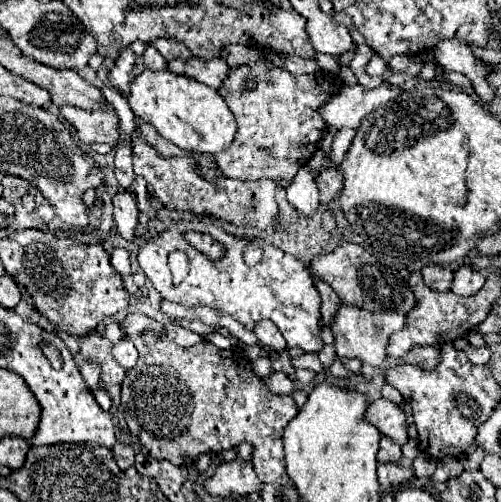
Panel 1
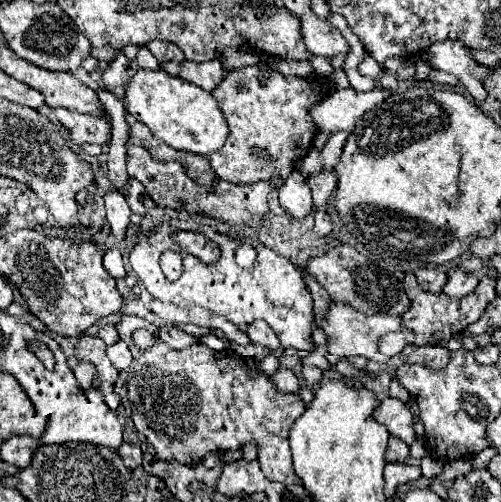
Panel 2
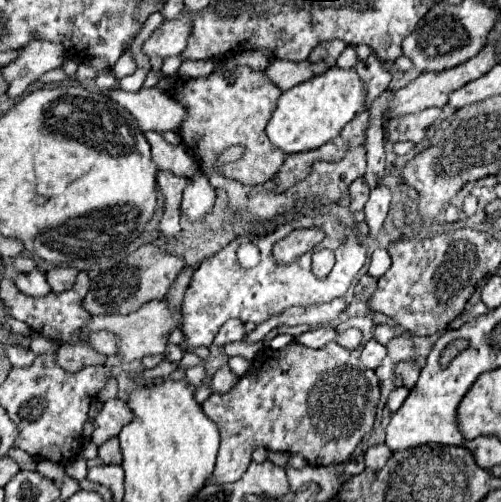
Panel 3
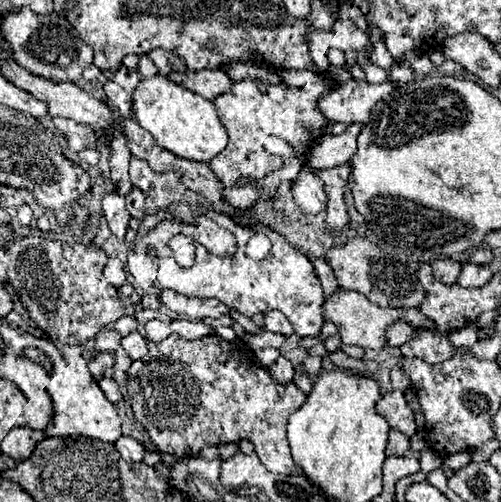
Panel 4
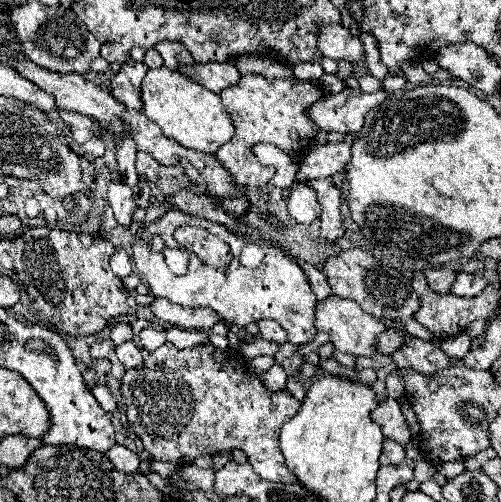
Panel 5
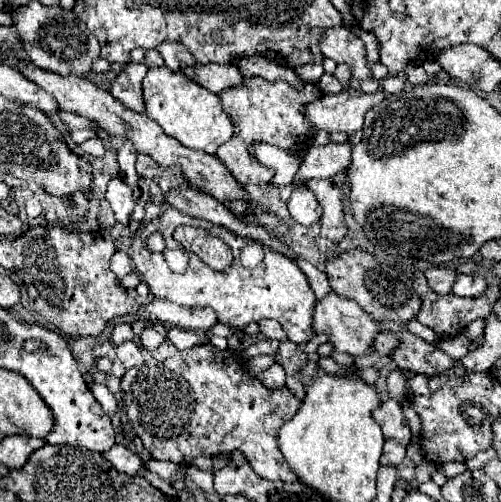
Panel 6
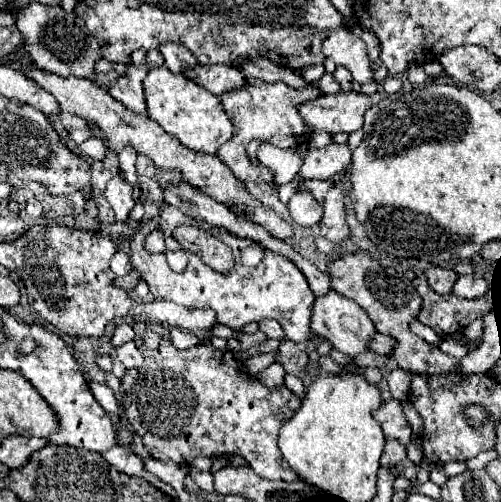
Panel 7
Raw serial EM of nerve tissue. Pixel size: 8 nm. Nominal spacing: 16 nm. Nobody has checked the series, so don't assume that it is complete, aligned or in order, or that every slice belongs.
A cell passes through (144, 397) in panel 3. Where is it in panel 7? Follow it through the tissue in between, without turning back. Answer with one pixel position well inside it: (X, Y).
(333, 443)

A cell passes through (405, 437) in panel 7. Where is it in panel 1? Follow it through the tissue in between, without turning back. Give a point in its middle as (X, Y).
(391, 421)

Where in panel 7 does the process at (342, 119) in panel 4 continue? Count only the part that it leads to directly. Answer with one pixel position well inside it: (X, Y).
(331, 113)

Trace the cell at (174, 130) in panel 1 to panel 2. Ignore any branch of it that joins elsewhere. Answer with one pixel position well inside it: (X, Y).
(186, 117)

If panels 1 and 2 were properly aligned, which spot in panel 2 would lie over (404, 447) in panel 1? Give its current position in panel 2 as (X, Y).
(411, 446)

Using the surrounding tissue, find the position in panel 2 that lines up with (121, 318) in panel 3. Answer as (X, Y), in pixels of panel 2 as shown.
(372, 319)

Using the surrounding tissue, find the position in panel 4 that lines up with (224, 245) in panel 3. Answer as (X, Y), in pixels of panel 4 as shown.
(282, 236)

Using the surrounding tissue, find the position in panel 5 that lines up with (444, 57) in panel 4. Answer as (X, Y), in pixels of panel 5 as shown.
(438, 66)

